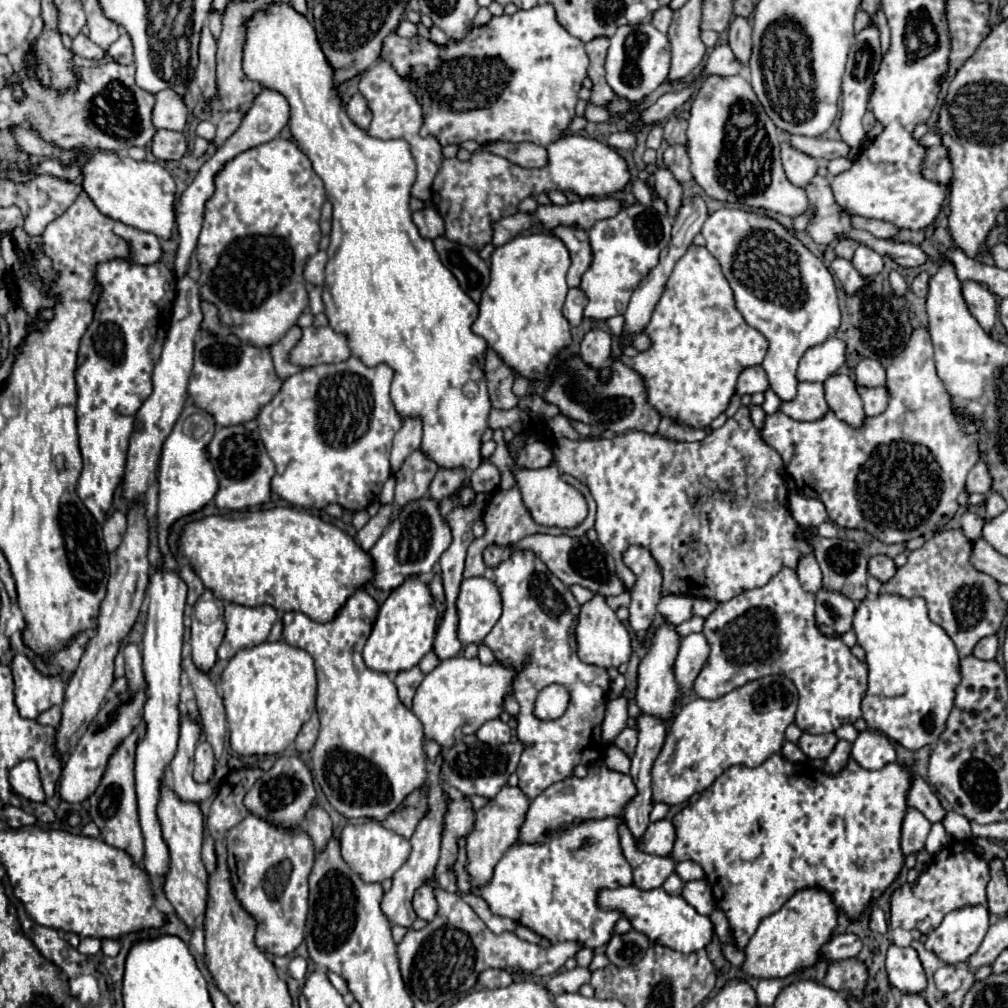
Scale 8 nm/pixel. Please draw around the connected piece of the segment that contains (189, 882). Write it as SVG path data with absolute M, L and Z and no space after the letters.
M168 786L162 788L158 804L158 820L162 824L162 836L170 848L170 870L164 878L164 894L174 906L178 918L190 928L196 930L204 924L206 896L208 896L208 874L200 856L202 836L204 836L204 816L200 806L194 802L182 802Z

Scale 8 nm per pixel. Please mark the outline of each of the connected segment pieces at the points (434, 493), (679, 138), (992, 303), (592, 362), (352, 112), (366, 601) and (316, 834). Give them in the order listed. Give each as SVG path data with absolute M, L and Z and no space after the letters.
M454 468L454 470L438 470L430 488L428 488L428 496L432 496L432 500L440 502L442 498L450 496L452 492L456 492L462 482L466 480L466 470L464 468Z
M672 116L662 128L664 128L664 140L670 146L686 142L686 120L678 120L676 116Z
M966 282L962 288L966 306L970 310L970 314L978 320L978 324L990 334L996 322L996 296L980 282Z
M590 330L580 344L580 358L590 368L598 370L610 362L610 350L612 350L610 334L604 330Z
M354 94L354 96L348 100L348 104L346 104L346 112L348 112L350 120L352 120L358 128L362 128L362 130L368 128L372 116L370 116L370 110L368 110L366 100L362 98L362 94Z
M356 590L338 614L330 622L314 622L302 612L282 614L282 636L290 646L306 650L314 658L318 676L316 712L320 718L318 740L310 752L312 776L320 784L332 808L346 818L376 818L384 820L402 800L414 790L426 784L426 756L424 756L424 732L420 720L412 710L404 708L398 698L392 678L384 672L370 670L362 660L362 648L370 636L374 620L378 616L378 602L364 590Z
M318 804L308 812L308 820L302 828L312 838L316 854L322 852L326 848L328 840L332 838L332 820L326 814L326 810L322 810Z

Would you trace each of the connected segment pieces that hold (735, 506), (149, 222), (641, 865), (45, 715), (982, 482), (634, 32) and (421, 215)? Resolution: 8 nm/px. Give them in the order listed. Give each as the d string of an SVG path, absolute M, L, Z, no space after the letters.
M740 406L738 412L726 420L726 424L718 430L712 430L710 434L706 434L706 438L702 442L676 442L676 440L668 440L664 436L660 436L658 432L654 434L646 434L646 432L624 432L624 434L618 434L616 438L612 440L568 440L568 438L558 438L554 440L554 446L552 446L552 452L554 452L554 462L546 468L540 468L540 470L526 470L528 476L562 476L562 474L570 474L574 478L578 478L582 484L586 484L588 488L592 488L592 496L596 500L596 506L598 506L598 512L596 512L596 532L598 532L598 540L600 544L606 548L606 552L616 560L616 572L624 584L624 588L632 590L632 586L636 584L636 576L634 572L622 561L622 555L629 547L629 545L636 544L638 546L644 546L650 550L652 558L656 560L660 572L662 572L662 596L668 596L668 594L686 594L686 596L692 596L692 598L710 598L710 600L716 600L716 602L728 602L730 598L738 596L740 592L746 592L746 590L752 590L752 588L760 588L764 586L772 576L776 576L784 566L796 570L796 564L800 560L800 556L806 556L806 554L812 554L812 546L806 542L806 536L810 534L816 534L816 528L802 528L790 514L788 510L788 488L786 488L786 482L784 482L784 476L780 472L784 472L784 464L782 464L782 458L780 454L770 448L760 436L758 436L758 430L754 428L752 424L752 418L750 418L750 408L748 406Z
M96 152L90 160L86 160L82 174L82 188L88 192L102 214L122 224L150 232L160 240L172 238L176 222L176 184L174 178L158 162L138 162L130 156L118 156L116 152Z
M620 824L620 846L622 846L624 858L630 862L634 870L634 886L638 886L640 890L660 888L676 868L676 862L672 860L672 856L652 856L652 854L640 852L626 824Z
M52 706L52 708L48 708L46 712L42 712L42 714L36 718L36 722L56 728L56 726L60 724L60 706Z
M980 460L972 472L968 474L968 482L966 482L966 490L970 494L974 492L982 492L982 494L990 494L992 492L992 476L988 472L988 466Z
M652 24L620 26L610 38L610 48L606 56L606 80L610 88L628 100L640 100L654 92L666 82L670 68L670 44L666 34L656 30Z
M422 208L422 210L414 212L412 220L414 220L420 236L426 240L434 240L444 234L444 220L440 218L440 214L434 208Z

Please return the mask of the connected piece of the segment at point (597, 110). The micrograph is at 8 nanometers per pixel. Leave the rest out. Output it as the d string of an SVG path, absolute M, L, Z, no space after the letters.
M588 104L588 108L586 108L586 114L584 114L590 122L604 122L606 118L608 118L608 112L606 112L606 108L600 108L598 104Z

